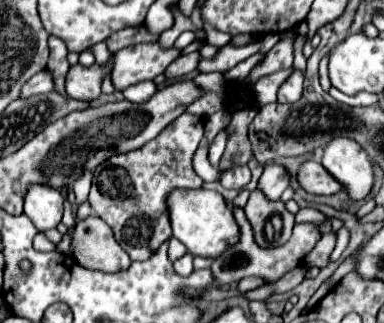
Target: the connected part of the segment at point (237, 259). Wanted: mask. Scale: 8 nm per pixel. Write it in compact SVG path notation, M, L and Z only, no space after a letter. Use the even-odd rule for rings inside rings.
M233 206L233 214L237 218L237 224L241 228L241 238L239 238L239 244L229 248L223 256L219 256L215 262L213 262L213 276L215 276L215 282L213 286L219 284L227 284L227 282L237 282L239 278L243 276L255 276L255 278L263 278L265 284L273 284L277 282L279 278L283 278L289 270L301 266L307 258L307 254L315 248L315 244L321 240L321 230L317 224L311 224L311 222L301 222L301 224L295 224L293 228L293 236L289 238L287 244L283 246L275 246L273 250L265 250L261 246L257 246L255 238L253 238L253 228L249 226L249 220L245 218L245 212L243 208L239 206Z

